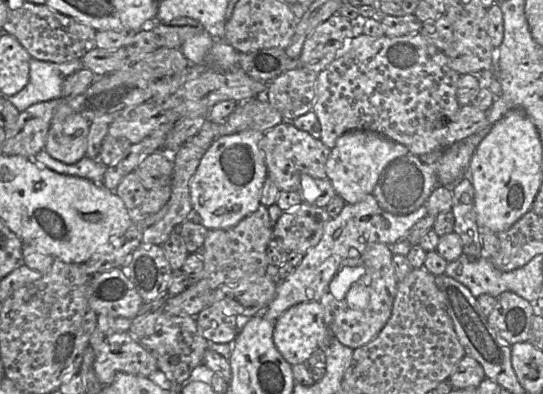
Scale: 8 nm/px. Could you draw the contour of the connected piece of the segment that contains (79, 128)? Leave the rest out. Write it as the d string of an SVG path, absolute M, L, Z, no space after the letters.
M67 105L59 107L51 120L45 151L54 159L74 164L86 156L90 122Z

